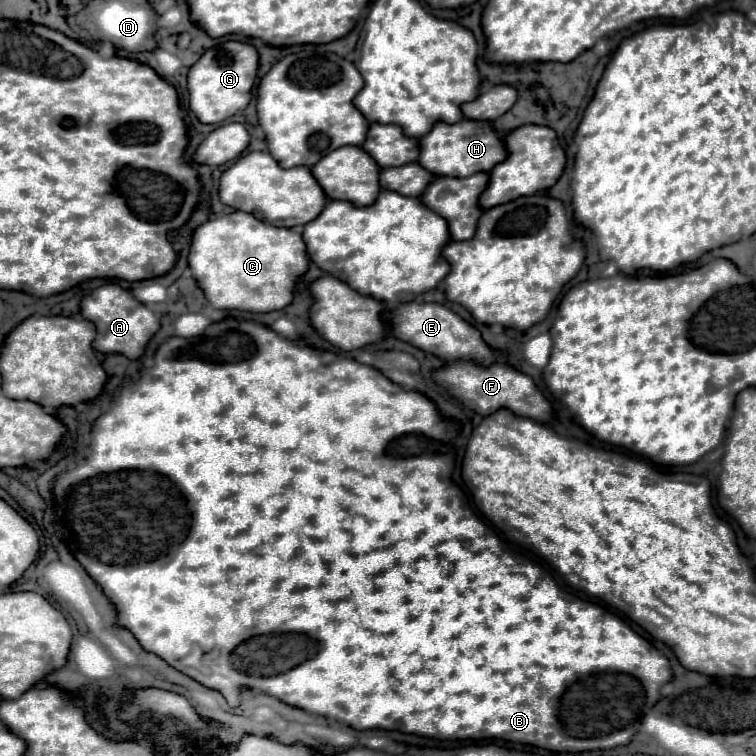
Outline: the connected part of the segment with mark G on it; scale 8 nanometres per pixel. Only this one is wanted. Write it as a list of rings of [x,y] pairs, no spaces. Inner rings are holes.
[[[224,42],[208,48],[200,60],[188,70],[188,98],[190,110],[202,124],[218,124],[238,112],[250,102],[250,92],[256,82],[258,54],[254,46],[242,42]]]

